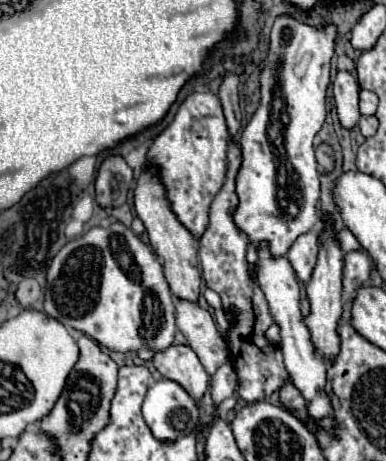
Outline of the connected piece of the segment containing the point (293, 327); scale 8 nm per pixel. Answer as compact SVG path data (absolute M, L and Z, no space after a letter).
M266 244L260 246L260 260L256 264L256 282L260 286L260 290L266 296L268 308L270 308L270 316L274 318L274 322L280 326L280 350L284 354L284 364L286 370L290 374L290 378L294 378L294 386L298 386L298 390L302 390L302 396L308 400L308 414L310 418L314 418L314 422L326 430L334 428L334 418L332 418L332 406L330 406L330 398L324 394L324 384L326 384L326 364L322 360L322 356L318 354L318 350L312 344L310 338L310 330L304 324L304 316L298 308L298 298L300 298L300 288L298 288L298 280L294 274L294 268L290 266L290 262L282 256L282 258L272 258Z

